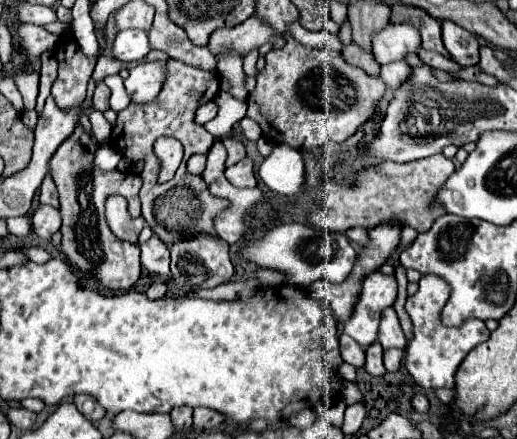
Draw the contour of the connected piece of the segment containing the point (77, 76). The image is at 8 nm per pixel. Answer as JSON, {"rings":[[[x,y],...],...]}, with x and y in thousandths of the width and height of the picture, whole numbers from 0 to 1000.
{"rings":[[[203,59],[188,73],[188,96],[191,96],[191,123],[184,132],[164,132],[164,123],[157,118],[153,100],[137,77],[133,87],[122,82],[110,91],[103,132],[114,141],[114,169],[110,169],[110,182],[103,187],[99,219],[106,223],[118,251],[137,251],[164,228],[168,187],[184,159],[188,132],[195,128],[207,100]]]}

